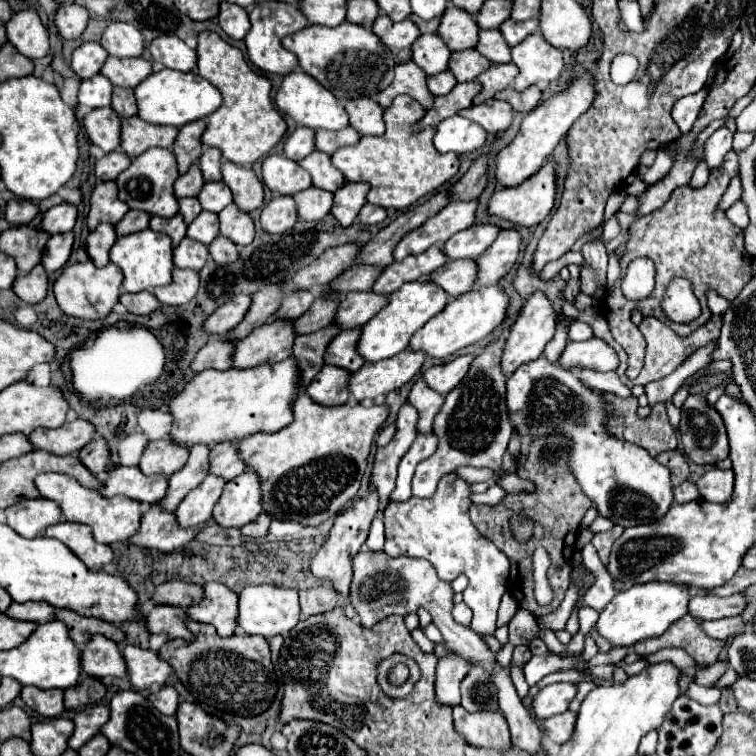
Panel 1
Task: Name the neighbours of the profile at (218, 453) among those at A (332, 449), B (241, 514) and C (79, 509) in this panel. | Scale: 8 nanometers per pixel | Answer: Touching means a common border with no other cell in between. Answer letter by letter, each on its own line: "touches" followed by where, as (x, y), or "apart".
A: touches (240, 455)
B: touches (236, 476)
C: apart

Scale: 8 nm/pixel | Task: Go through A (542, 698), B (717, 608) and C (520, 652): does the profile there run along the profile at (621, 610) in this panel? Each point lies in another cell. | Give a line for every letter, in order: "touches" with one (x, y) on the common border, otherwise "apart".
A: apart
B: touches (688, 604)
C: apart

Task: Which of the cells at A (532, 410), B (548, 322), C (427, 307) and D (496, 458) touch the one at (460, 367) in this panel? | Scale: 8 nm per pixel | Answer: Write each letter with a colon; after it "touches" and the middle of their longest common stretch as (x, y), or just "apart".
A: apart
B: apart
C: apart
D: touches (463, 377)

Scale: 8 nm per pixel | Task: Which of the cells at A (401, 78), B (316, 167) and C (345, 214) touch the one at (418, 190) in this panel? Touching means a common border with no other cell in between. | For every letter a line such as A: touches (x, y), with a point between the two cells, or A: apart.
A: touches (410, 97)
B: touches (337, 169)
C: touches (362, 181)

